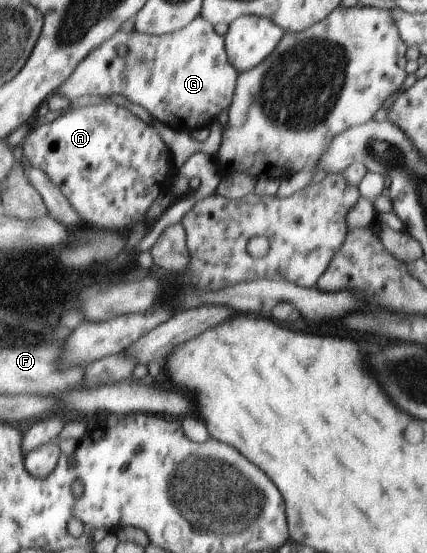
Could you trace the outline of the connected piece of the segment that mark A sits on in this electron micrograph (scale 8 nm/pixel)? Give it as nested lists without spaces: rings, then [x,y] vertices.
[[[106,102],[65,110],[31,131],[22,146],[24,157],[36,169],[43,169],[50,176],[89,227],[124,231],[132,229],[138,223],[149,222],[146,211],[154,205],[160,193],[170,189],[177,175],[170,157],[171,147],[164,141],[162,133],[154,125],[134,115],[130,109],[116,103]]]

